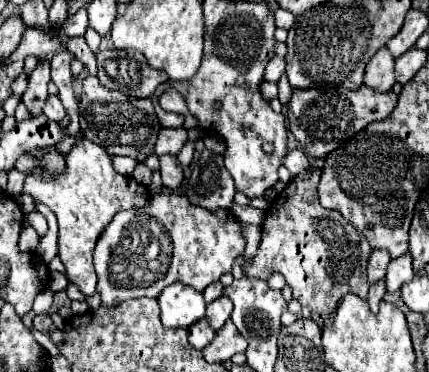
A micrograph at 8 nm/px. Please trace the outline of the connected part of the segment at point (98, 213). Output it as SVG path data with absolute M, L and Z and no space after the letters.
M80 140L66 154L66 172L44 182L38 176L26 176L24 192L38 202L44 202L58 218L58 256L66 268L66 276L78 290L92 296L96 290L96 272L92 266L94 244L118 210L130 210L134 206L144 206L150 200L150 192L144 184L138 184L130 176L120 176L112 166L112 156L92 144L90 140Z

